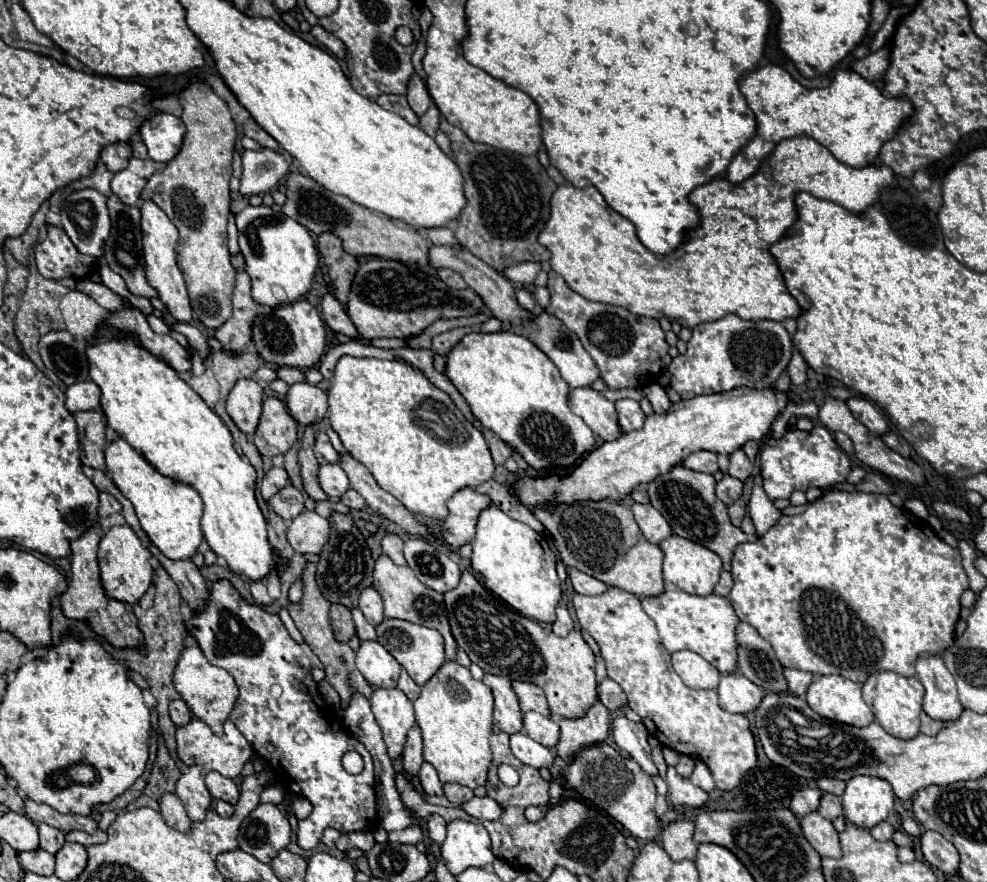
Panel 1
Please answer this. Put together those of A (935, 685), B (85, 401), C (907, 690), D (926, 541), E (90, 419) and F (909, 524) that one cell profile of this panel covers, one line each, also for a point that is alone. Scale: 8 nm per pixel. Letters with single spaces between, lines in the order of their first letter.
A
B
C
D F
E

